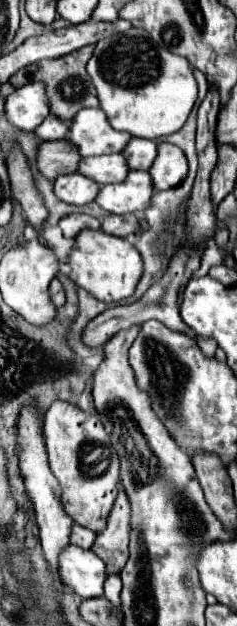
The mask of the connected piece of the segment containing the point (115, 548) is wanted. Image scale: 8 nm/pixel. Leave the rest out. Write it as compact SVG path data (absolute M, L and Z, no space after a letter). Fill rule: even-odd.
M119 487L113 511L109 515L105 531L97 533L93 553L97 553L107 563L107 573L123 569L129 557L129 499L125 489Z

